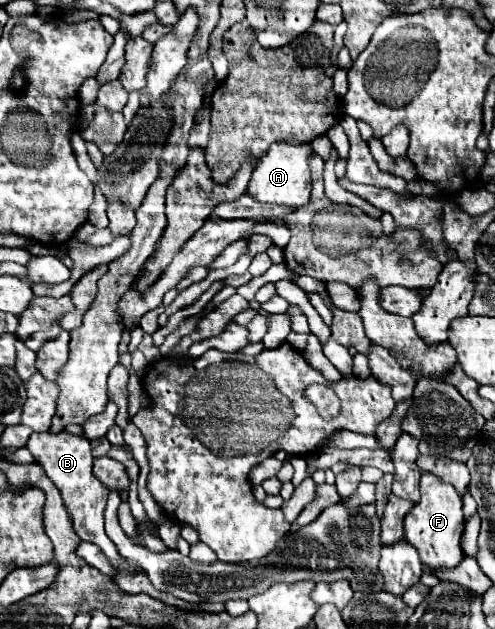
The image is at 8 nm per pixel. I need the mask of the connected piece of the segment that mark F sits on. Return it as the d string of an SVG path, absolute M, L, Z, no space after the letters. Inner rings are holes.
M423 473L421 501L413 505L413 509L405 515L405 541L417 549L419 559L427 571L453 569L463 559L463 549L459 545L461 533L463 533L461 495L451 485L445 485L443 481L429 477L429 473Z

